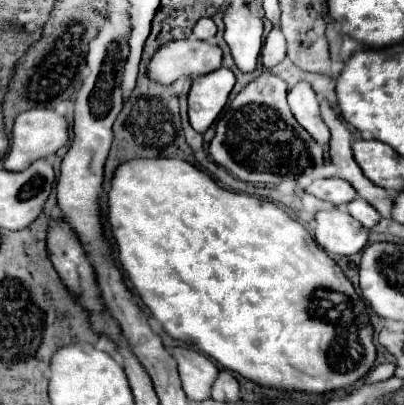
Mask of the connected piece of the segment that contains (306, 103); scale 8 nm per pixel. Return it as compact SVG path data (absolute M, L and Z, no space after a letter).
M305 81L297 83L297 85L289 91L287 101L289 101L289 107L291 107L295 119L299 121L299 125L301 125L319 145L329 143L329 129L327 129L327 125L325 125L323 119L321 119L319 99L317 99L315 91L311 89L311 85L305 83Z

